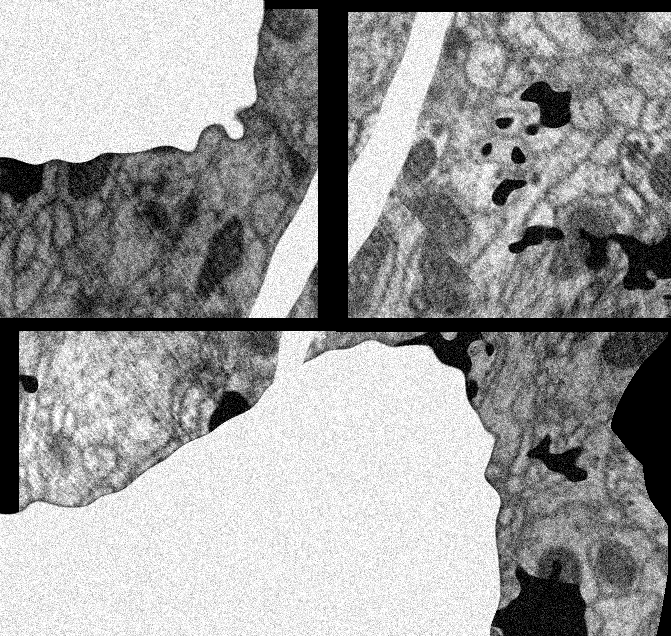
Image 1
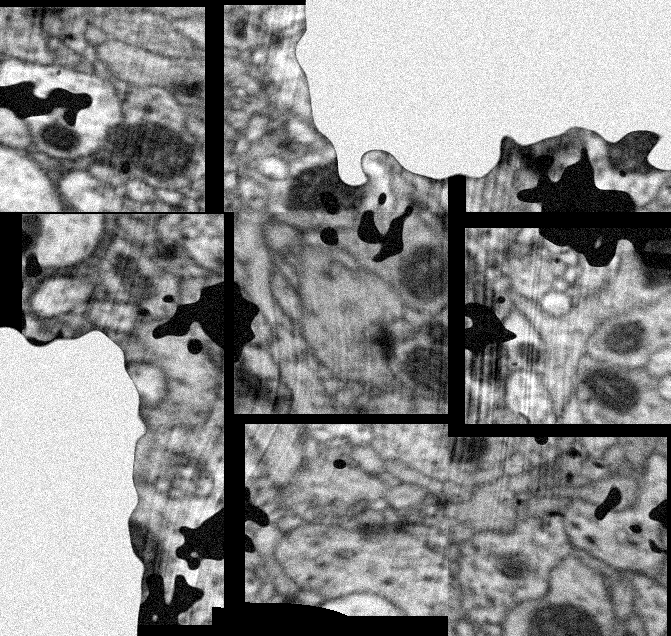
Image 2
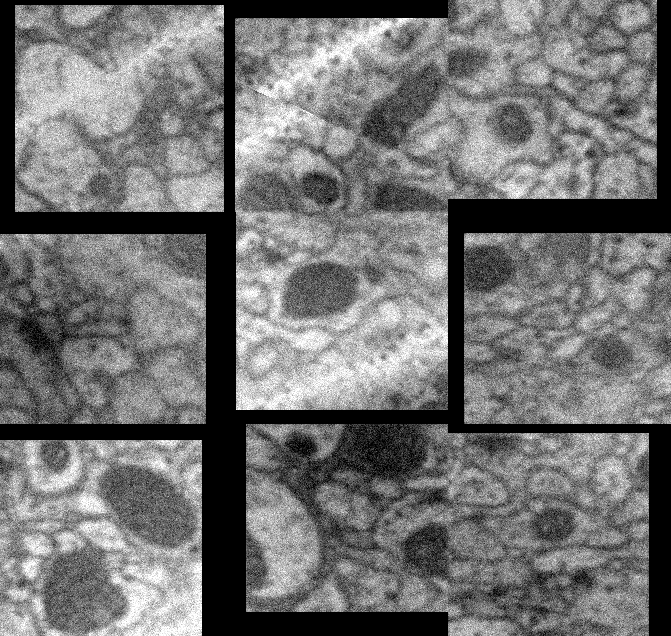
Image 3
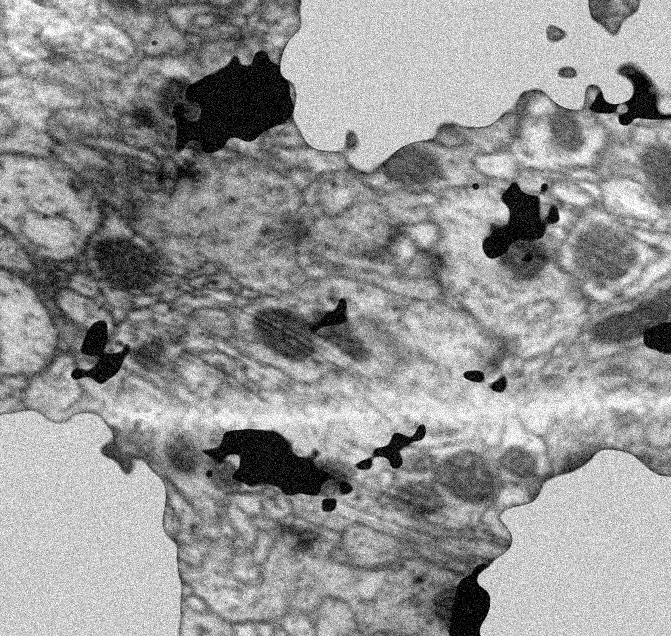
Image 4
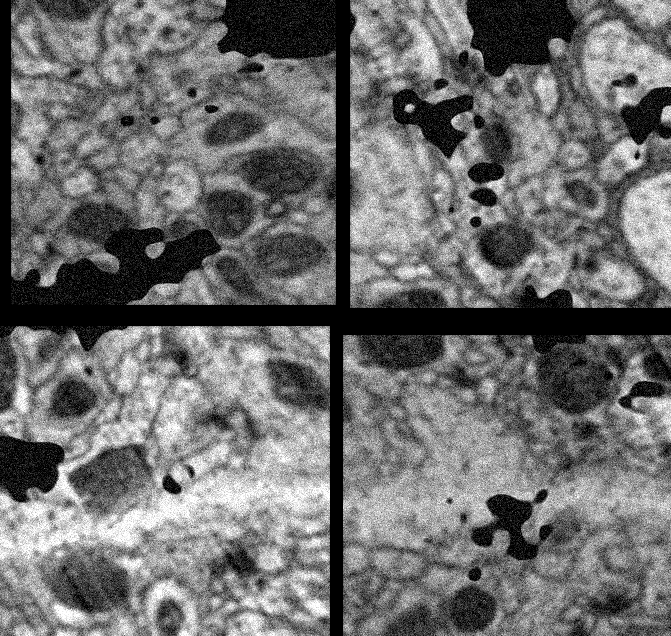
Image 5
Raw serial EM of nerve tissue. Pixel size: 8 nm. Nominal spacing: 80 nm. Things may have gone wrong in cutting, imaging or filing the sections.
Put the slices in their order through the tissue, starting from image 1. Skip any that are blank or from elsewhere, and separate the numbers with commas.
1, 4, 3, 5, 2

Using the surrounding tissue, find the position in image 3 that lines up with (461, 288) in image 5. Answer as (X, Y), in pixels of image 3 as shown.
(258, 317)

